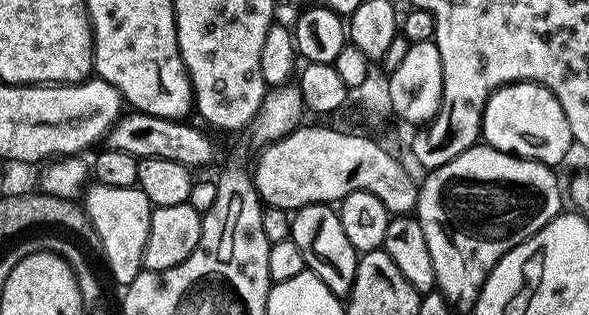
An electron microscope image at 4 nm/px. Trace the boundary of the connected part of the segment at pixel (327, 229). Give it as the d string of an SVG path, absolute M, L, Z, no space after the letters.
M317 202L311 206L301 206L299 210L293 211L289 238L304 255L306 269L320 276L320 280L324 280L324 284L328 284L328 288L332 288L334 294L349 295L352 284L356 280L360 254L354 249L352 240L344 236L344 224L333 205Z

